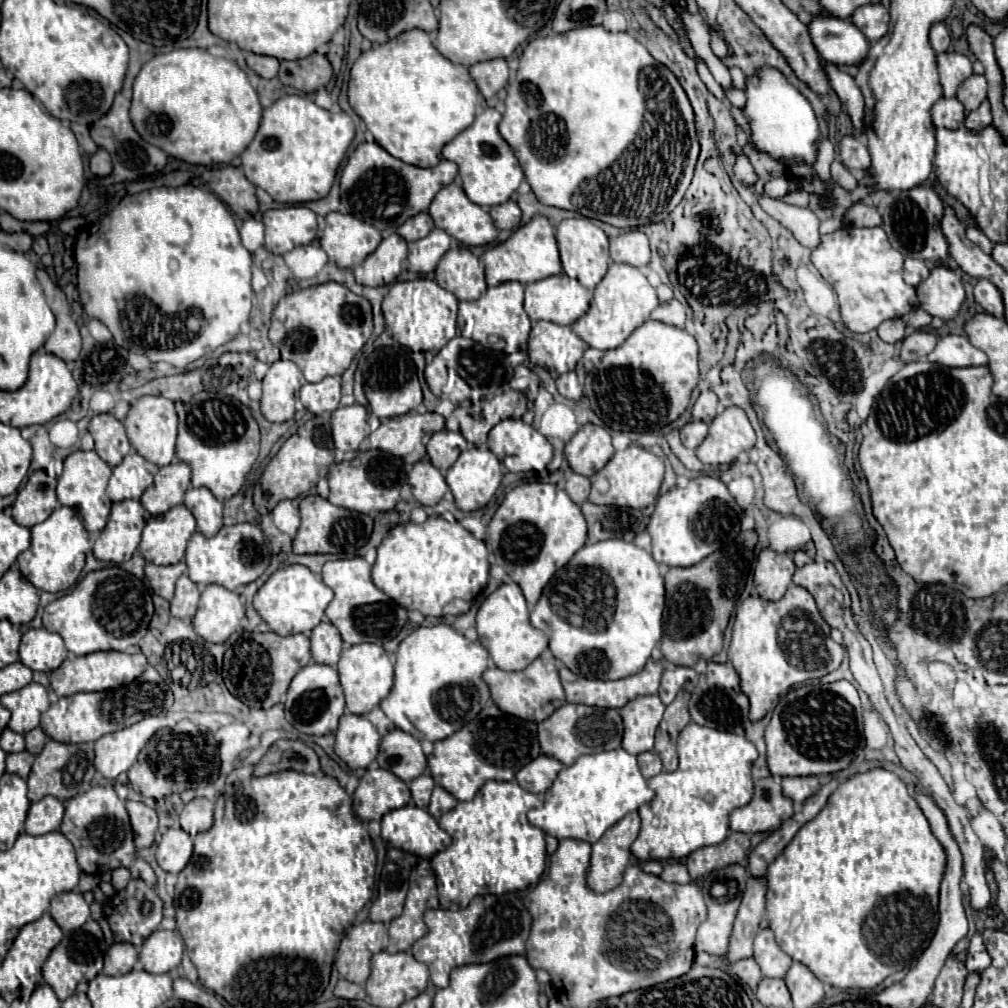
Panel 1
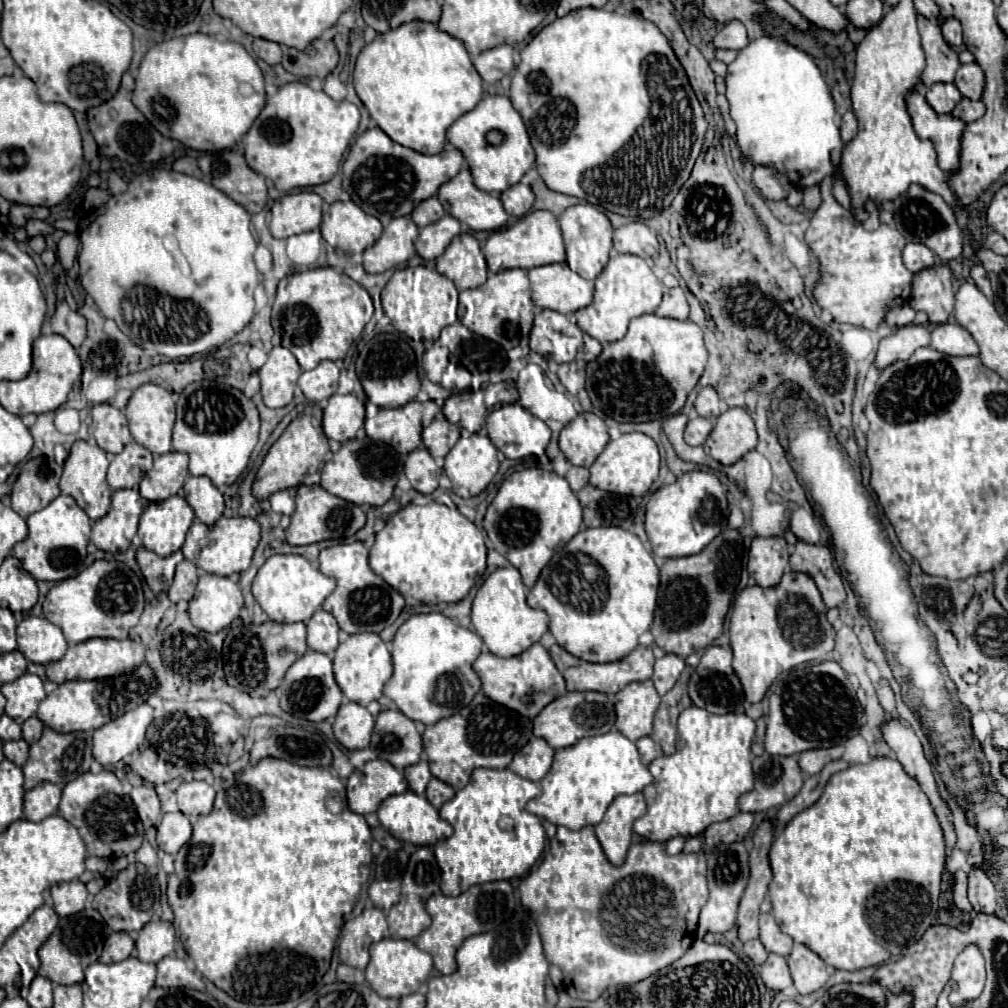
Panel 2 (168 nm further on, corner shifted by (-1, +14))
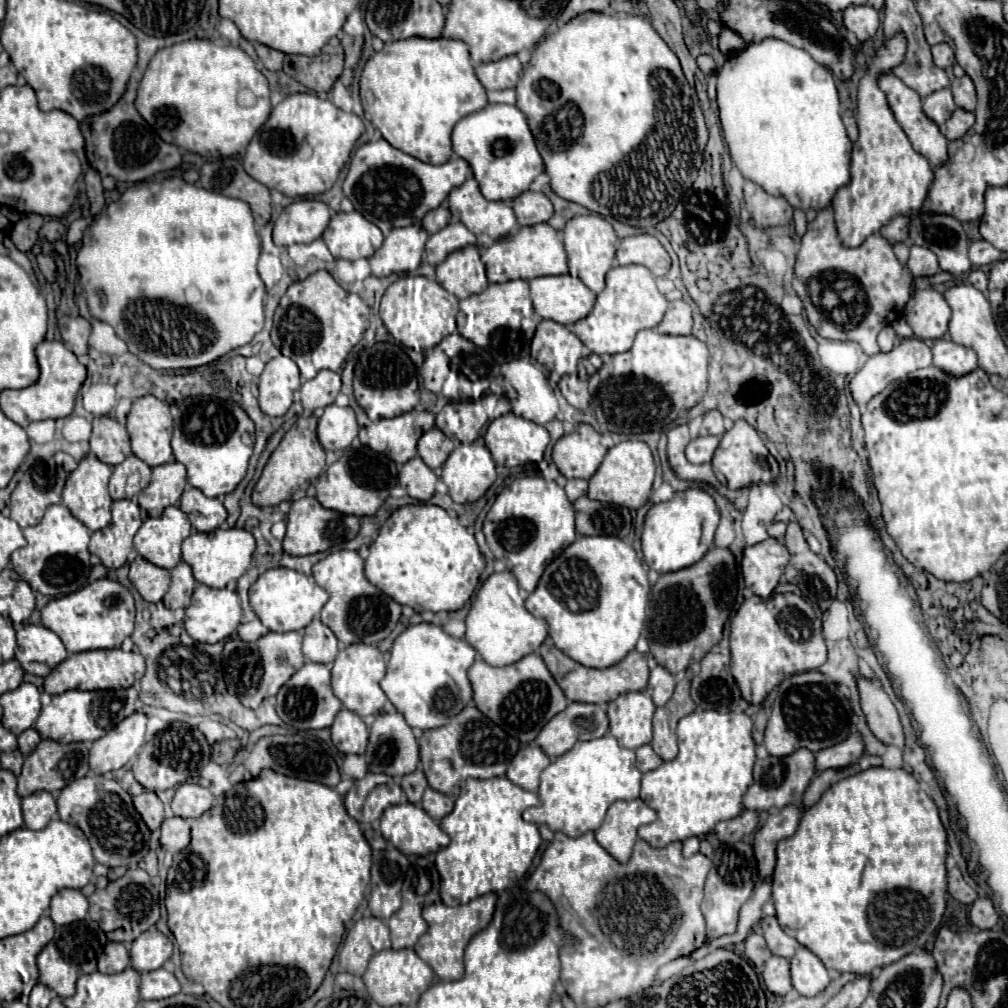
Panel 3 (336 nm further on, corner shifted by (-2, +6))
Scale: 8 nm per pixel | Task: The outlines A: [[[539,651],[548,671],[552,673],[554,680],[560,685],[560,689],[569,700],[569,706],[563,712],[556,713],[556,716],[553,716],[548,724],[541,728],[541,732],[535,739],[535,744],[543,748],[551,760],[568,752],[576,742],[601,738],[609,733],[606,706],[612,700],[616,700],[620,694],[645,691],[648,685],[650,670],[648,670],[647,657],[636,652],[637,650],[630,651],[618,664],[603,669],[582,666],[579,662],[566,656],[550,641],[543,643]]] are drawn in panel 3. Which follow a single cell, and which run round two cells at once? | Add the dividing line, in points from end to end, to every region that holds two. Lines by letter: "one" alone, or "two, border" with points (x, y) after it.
A: two, border (569, 703), (579, 701), (598, 703), (605, 706)

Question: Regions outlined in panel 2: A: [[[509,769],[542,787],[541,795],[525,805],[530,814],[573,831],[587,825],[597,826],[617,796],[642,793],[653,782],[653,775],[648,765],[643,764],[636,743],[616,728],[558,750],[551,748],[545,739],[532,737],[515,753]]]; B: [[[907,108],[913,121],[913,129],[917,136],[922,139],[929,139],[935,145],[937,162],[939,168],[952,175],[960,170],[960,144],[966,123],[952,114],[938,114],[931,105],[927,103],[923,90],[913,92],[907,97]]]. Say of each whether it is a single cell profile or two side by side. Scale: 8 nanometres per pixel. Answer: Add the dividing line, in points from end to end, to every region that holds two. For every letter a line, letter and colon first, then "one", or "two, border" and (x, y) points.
A: two, border (556, 750), (552, 763), (539, 780), (540, 782)
B: one

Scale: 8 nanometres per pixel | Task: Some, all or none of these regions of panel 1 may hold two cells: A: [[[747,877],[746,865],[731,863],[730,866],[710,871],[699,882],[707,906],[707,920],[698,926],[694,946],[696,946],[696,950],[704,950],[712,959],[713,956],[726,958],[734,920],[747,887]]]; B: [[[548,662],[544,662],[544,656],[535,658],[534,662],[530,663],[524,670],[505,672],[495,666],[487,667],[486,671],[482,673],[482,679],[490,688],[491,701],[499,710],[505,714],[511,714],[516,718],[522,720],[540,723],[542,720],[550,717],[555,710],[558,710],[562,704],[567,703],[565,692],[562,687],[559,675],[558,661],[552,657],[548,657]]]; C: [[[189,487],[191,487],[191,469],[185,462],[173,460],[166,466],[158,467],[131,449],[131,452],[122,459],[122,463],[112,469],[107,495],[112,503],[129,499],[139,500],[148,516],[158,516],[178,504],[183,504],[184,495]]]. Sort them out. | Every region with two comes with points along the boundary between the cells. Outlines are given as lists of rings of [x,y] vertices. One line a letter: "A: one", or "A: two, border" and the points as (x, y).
A: one
B: one
C: two, border (159, 467), (153, 476), (153, 482), (141, 494), (139, 499)

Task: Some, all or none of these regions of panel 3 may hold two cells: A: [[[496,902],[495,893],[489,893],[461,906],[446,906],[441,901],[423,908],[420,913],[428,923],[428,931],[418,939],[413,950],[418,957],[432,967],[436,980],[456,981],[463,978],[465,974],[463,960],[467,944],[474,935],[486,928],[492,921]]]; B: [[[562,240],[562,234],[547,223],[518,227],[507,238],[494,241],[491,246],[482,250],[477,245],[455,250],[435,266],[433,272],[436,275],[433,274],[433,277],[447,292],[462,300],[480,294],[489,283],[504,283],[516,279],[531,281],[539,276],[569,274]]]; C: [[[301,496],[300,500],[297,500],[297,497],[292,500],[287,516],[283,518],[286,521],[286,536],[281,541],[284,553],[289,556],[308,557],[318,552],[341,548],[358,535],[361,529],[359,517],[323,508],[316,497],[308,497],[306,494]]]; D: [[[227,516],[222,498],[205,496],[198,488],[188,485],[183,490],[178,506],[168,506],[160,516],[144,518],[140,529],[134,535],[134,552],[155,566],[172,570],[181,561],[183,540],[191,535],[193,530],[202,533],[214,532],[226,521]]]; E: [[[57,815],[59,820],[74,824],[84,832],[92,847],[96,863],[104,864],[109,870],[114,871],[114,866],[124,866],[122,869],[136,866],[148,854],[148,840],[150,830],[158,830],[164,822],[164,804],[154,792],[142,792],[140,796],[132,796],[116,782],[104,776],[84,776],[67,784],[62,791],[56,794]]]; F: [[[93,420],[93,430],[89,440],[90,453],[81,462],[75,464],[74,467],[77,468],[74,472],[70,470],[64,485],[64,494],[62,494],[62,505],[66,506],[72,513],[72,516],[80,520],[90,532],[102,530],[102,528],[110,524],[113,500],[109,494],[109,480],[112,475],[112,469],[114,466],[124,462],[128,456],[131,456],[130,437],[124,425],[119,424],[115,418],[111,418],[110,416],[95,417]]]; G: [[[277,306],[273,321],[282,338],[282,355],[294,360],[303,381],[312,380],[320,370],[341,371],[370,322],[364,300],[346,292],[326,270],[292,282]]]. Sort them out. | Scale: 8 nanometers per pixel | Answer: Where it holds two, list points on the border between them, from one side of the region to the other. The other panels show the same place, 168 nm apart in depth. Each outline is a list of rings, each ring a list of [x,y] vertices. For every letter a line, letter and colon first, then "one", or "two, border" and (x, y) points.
A: one
B: two, border (480, 249), (481, 262), (485, 270), (486, 279), (489, 282)
C: one
D: two, border (178, 505), (179, 509), (188, 518), (193, 529)
E: two, border (133, 804), (133, 807), (149, 830)
F: two, border (90, 453), (93, 453), (112, 467)
G: one

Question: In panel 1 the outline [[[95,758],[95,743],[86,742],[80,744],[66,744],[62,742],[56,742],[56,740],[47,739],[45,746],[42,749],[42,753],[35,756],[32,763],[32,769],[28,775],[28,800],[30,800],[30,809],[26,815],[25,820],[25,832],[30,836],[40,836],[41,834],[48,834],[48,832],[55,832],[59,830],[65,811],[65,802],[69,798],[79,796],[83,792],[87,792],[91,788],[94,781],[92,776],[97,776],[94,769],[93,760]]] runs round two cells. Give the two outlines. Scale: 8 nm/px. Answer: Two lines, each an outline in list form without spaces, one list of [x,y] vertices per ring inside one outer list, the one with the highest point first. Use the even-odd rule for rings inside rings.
[[[47,739],[42,753],[35,756],[32,769],[28,775],[28,800],[30,803],[39,802],[45,796],[54,796],[63,802],[87,792],[94,781],[92,776],[97,776],[93,760],[95,758],[95,743],[66,744]]]
[[[45,796],[39,802],[33,802],[25,820],[25,832],[30,836],[40,836],[59,830],[65,811],[65,802]]]

